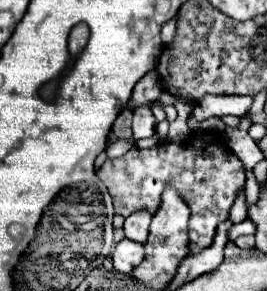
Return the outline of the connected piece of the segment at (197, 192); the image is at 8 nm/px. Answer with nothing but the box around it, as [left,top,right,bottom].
[96,135,246,253]

